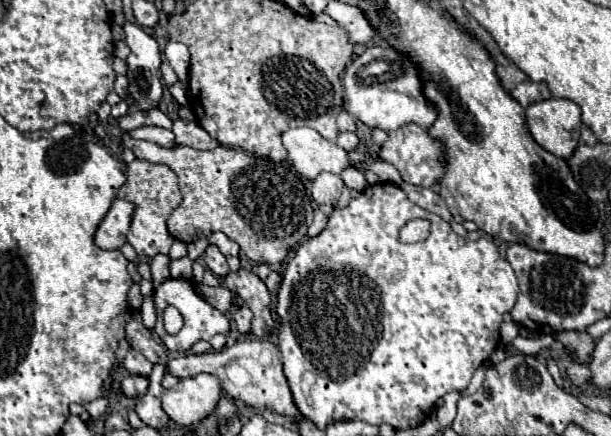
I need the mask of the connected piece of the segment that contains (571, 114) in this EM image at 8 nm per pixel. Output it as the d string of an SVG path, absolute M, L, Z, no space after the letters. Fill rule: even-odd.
M549 98L529 104L525 112L535 142L567 160L579 142L581 108L565 98Z

